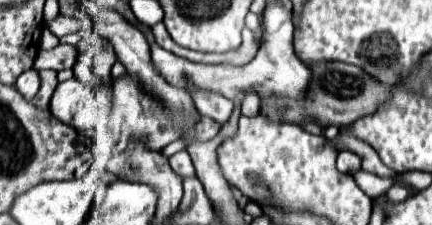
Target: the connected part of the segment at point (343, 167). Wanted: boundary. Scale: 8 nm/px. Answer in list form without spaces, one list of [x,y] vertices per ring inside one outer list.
[[[340,152],[340,154],[338,154],[338,162],[336,162],[336,166],[338,166],[340,172],[352,174],[352,172],[360,170],[362,160],[360,160],[360,156],[354,154],[354,152]]]

